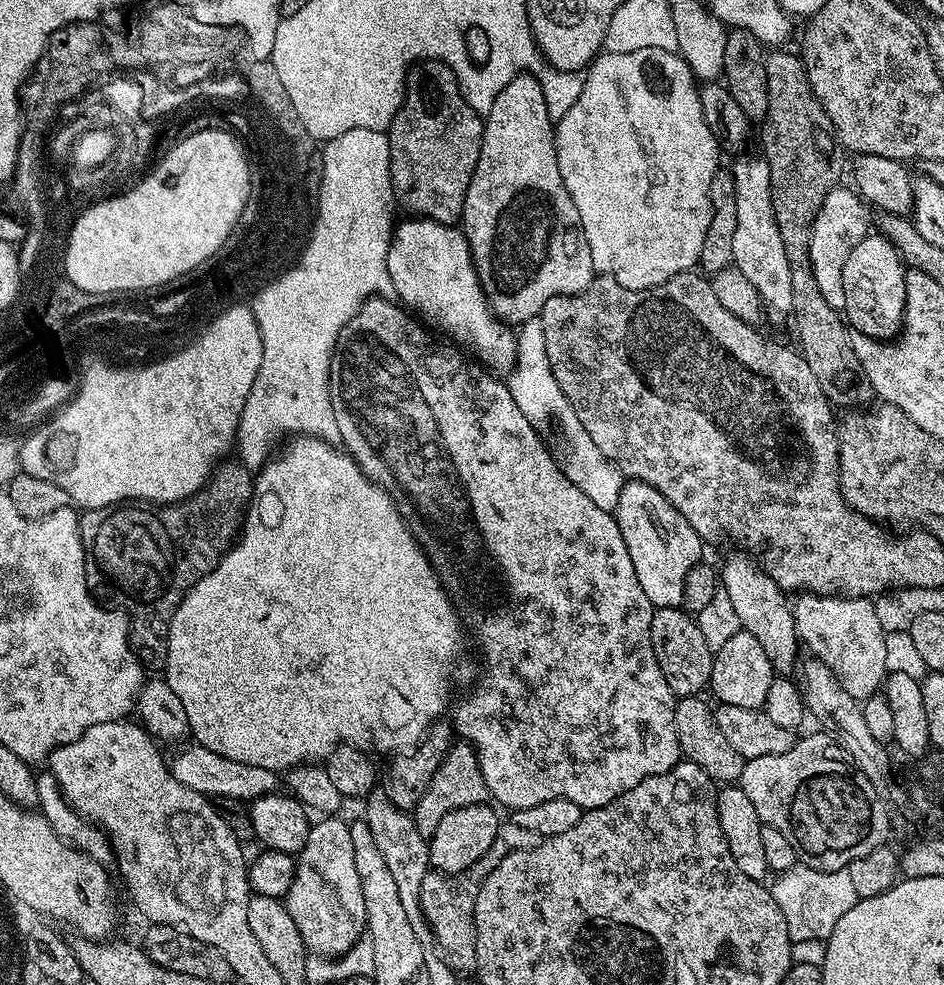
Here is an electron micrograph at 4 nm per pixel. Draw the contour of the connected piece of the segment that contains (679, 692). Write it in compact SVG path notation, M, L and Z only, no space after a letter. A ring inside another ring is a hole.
M683 607L655 609L650 622L650 638L662 678L666 678L666 686L670 686L677 698L700 696L703 688L705 691L711 685L714 652L706 646L706 638L702 638L702 630L698 630L693 613L684 611Z

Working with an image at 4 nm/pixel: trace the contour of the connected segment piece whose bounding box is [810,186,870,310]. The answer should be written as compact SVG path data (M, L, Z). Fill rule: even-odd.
M837 186L830 194L826 194L826 202L818 210L818 218L814 222L814 230L810 238L810 262L814 270L814 278L818 278L818 286L822 294L826 294L826 302L837 310L846 306L846 290L842 290L842 266L846 266L846 258L850 250L862 238L869 235L868 212L865 201L851 187Z

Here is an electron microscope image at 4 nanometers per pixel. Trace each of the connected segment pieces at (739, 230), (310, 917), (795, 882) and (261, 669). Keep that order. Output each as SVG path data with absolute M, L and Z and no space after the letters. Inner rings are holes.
M756 154L749 160L731 165L734 178L734 199L738 201L738 226L734 229L733 265L758 290L765 309L769 313L787 317L790 306L790 265L786 262L786 249L778 234L778 222L774 222L774 206L770 198L770 166L763 155Z
M320 818L320 820L311 825L308 829L308 837L306 838L306 846L295 857L296 873L294 874L294 882L290 886L286 903L290 918L294 918L294 926L298 926L298 934L302 934L302 942L305 949L309 953L315 954L320 958L335 958L341 956L346 950L353 948L357 942L365 935L368 923L366 922L366 902L362 902L362 882L358 882L358 870L354 867L354 842L350 842L350 830L348 829L349 821L345 820L328 820L332 818Z
M801 863L779 873L771 881L770 891L774 902L778 902L778 910L782 910L782 918L786 918L786 926L792 943L810 939L827 941L834 926L838 926L838 921L842 919L842 914L846 914L846 910L850 910L850 906L854 906L857 902L853 883L850 882L850 874L846 870L823 872L807 868Z
M298 436L289 439L283 447L269 459L263 468L259 469L258 475L255 477L252 503L248 505L248 510L244 514L244 523L236 543L228 549L228 553L220 560L218 567L210 570L210 574L202 577L184 595L184 601L180 603L176 613L172 615L170 630L168 631L168 657L162 669L163 675L168 681L170 690L174 690L174 694L178 694L178 699L182 701L182 707L186 709L186 722L191 739L206 750L214 750L214 754L222 754L222 758L230 758L234 762L246 762L248 766L262 766L263 769L284 774L289 768L296 767L297 764L323 761L339 744L349 744L355 748L361 748L363 752L369 754L377 754L376 752L407 753L420 743L420 739L424 737L428 727L441 719L449 707L448 679L456 672L456 663L460 660L460 651L464 648L464 636L466 637L462 621L456 615L456 609L452 607L452 601L449 600L447 592L440 584L440 579L437 578L436 572L432 569L428 556L420 549L418 542L404 525L400 511L396 509L396 503L390 498L390 494L379 488L373 480L366 478L366 474L352 461L347 452L341 450L336 444L328 444L325 440L319 440L313 436Z

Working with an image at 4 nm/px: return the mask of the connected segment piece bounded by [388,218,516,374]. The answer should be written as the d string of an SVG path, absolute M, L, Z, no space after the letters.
M404 219L408 220L402 221L401 224L399 221L395 225L392 240L388 243L388 269L395 299L409 313L415 314L437 333L445 332L445 334L440 334L447 337L449 341L455 342L461 349L471 353L483 367L496 374L511 373L512 368L516 365L516 332L504 321L496 319L489 306L472 261L468 239L464 237L463 231L451 224L439 224L433 220Z

